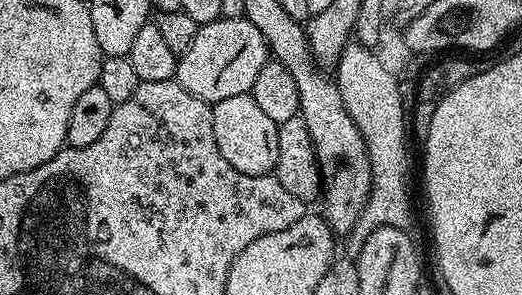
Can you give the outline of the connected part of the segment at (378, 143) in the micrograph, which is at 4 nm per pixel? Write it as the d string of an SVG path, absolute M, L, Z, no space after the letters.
M351 42L340 54L336 65L336 83L340 90L340 98L344 102L346 112L356 122L360 134L366 143L368 158L370 159L370 169L372 170L372 186L370 187L370 197L364 206L364 210L358 219L358 225L354 231L349 233L346 244L347 253L357 254L362 249L362 244L366 238L374 233L378 228L405 228L410 225L410 188L406 185L406 175L410 172L410 152L402 145L402 111L399 107L398 92L395 91L394 81L386 75L387 65L378 57L379 53L372 48L365 48L362 44Z

